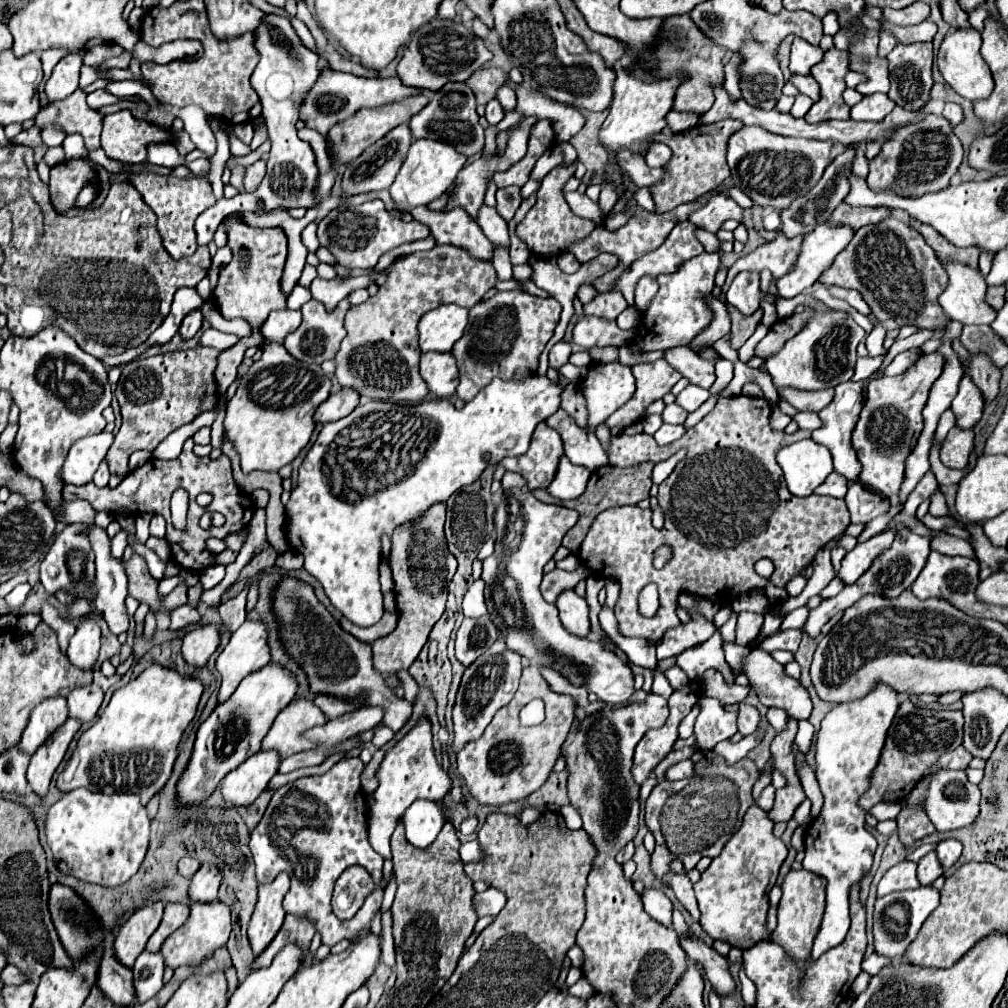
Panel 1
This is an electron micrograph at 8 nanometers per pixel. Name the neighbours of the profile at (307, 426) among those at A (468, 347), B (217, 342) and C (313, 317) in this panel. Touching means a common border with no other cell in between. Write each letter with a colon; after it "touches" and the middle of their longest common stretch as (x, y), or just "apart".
A: apart
B: apart
C: touches (298, 359)

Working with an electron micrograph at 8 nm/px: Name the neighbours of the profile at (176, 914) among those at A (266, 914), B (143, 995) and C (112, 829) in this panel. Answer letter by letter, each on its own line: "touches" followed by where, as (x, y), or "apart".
A: apart
B: touches (151, 951)
C: apart

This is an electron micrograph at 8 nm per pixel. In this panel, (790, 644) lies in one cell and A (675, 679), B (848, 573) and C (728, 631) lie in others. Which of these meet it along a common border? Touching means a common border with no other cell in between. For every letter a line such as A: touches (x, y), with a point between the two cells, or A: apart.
A: apart
B: apart
C: apart

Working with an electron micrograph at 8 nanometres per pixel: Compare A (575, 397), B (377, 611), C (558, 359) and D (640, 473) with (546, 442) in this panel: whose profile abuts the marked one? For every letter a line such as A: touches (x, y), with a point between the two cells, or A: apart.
A: apart
B: touches (528, 446)
C: apart
D: touches (538, 488)

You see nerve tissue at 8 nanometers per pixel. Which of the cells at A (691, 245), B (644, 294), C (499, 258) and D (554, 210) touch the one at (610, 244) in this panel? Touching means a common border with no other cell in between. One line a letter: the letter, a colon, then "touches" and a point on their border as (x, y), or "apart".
A: touches (648, 252)
B: apart
C: apart
D: touches (581, 239)

